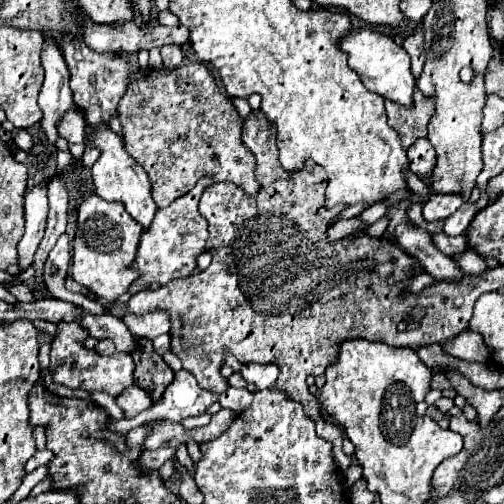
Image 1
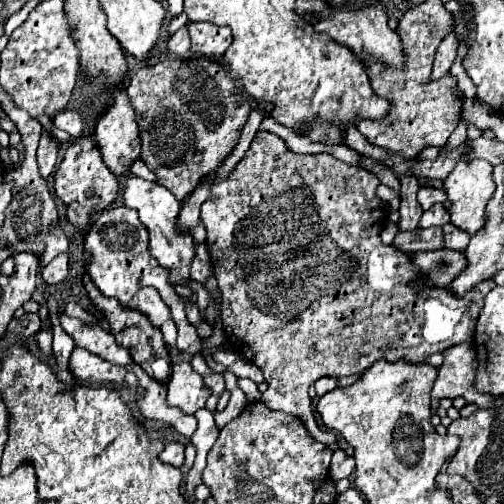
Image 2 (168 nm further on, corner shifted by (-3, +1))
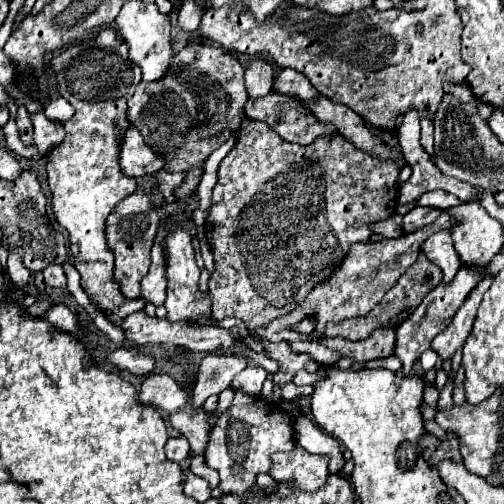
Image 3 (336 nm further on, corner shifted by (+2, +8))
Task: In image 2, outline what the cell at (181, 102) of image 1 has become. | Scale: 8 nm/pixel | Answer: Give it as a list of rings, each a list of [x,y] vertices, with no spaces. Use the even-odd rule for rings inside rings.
[[[167,59],[153,67],[141,67],[133,73],[127,95],[139,123],[141,159],[149,167],[159,167],[155,169],[157,183],[167,187],[179,201],[183,201],[217,163],[221,163],[221,157],[229,155],[251,113],[249,97],[237,89],[235,79],[231,79],[225,67],[213,59]]]

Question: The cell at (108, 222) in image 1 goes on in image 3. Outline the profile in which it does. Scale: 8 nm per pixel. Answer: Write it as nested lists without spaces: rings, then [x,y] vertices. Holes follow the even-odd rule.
[[[134,192],[124,200],[120,200],[112,210],[112,214],[108,216],[106,238],[108,238],[110,250],[116,256],[114,276],[120,282],[124,296],[128,298],[140,298],[140,292],[142,292],[140,280],[148,274],[148,268],[150,268],[150,248],[154,244],[158,224],[160,224],[160,218],[158,218],[156,206],[152,204],[150,196],[144,192]]]

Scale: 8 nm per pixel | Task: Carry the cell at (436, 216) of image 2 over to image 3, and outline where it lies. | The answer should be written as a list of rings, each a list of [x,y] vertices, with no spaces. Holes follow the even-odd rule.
[[[416,206],[412,212],[408,212],[402,220],[402,232],[404,234],[410,234],[418,228],[424,228],[428,224],[432,224],[436,220],[436,216],[440,216],[440,210],[436,208],[422,208],[422,206]]]

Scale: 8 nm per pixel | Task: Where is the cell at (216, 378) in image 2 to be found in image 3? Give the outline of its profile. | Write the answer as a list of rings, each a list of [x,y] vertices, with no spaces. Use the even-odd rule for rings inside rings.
[[[208,354],[198,368],[196,384],[192,390],[192,400],[196,408],[204,404],[204,400],[212,394],[220,394],[232,382],[232,378],[248,366],[248,358],[242,354]]]

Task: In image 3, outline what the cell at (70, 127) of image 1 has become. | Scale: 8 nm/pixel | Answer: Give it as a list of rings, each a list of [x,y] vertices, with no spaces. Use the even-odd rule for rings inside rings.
[[[56,98],[56,100],[52,100],[52,102],[48,102],[48,104],[46,104],[44,114],[46,114],[50,120],[66,122],[66,120],[70,120],[70,118],[72,118],[74,108],[72,108],[64,98]]]

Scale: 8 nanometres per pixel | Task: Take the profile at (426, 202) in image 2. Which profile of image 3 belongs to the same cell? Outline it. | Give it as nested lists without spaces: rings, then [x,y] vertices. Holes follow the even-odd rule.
[[[434,190],[434,192],[428,192],[424,196],[418,198],[418,204],[420,206],[432,206],[432,208],[440,208],[440,210],[448,210],[452,206],[458,206],[460,200],[444,190]]]

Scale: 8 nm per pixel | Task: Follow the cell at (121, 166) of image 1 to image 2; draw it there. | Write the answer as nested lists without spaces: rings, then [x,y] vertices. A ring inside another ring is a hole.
[[[127,173],[125,187],[123,187],[123,205],[139,211],[139,221],[149,231],[149,253],[159,261],[159,265],[171,269],[169,283],[177,285],[177,283],[183,283],[185,279],[189,279],[189,265],[195,257],[195,243],[193,243],[191,235],[185,235],[185,237],[177,235],[175,219],[177,219],[177,211],[181,209],[181,203],[177,199],[173,199],[173,195],[165,187],[139,179],[133,173]]]

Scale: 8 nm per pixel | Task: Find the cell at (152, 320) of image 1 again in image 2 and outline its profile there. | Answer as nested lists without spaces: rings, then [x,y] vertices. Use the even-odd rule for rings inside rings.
[[[155,287],[139,289],[135,297],[129,301],[129,309],[143,313],[153,327],[161,327],[167,319],[171,319],[171,311]]]

